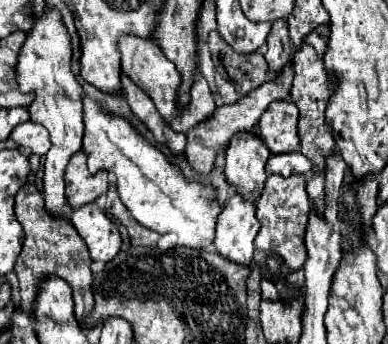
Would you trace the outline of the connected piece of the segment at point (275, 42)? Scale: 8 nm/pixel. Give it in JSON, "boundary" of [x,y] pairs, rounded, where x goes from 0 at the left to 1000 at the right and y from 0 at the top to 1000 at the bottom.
{"boundary":[[[719,55],[719,61],[704,67],[698,96],[688,108],[683,172],[693,183],[693,201],[714,206],[714,212],[745,183],[745,172],[750,172],[750,113],[745,113],[735,55]]]}

